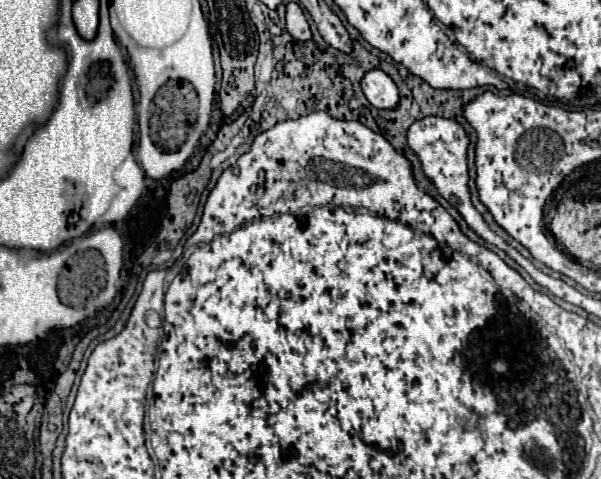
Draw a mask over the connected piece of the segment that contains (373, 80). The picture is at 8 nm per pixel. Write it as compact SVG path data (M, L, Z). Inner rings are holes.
M374 68L374 70L368 70L364 74L364 78L360 80L360 86L362 86L362 92L364 96L368 98L368 102L376 108L384 108L384 110L390 110L398 104L398 88L396 84L392 82L392 78Z

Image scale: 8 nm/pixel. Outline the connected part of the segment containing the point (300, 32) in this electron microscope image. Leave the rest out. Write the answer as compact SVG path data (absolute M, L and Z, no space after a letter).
M290 2L286 6L286 30L290 32L292 38L300 40L300 42L306 42L312 38L310 34L310 26L308 26L308 20L306 16L302 14L302 8L294 2Z

